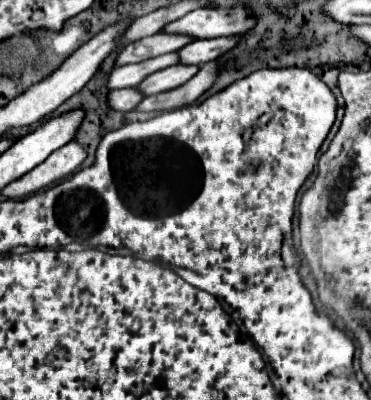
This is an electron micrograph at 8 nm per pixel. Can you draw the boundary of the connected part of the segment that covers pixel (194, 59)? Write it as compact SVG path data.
M210 38L210 40L194 40L192 44L178 50L182 64L206 64L220 58L224 52L230 52L236 46L236 38Z

